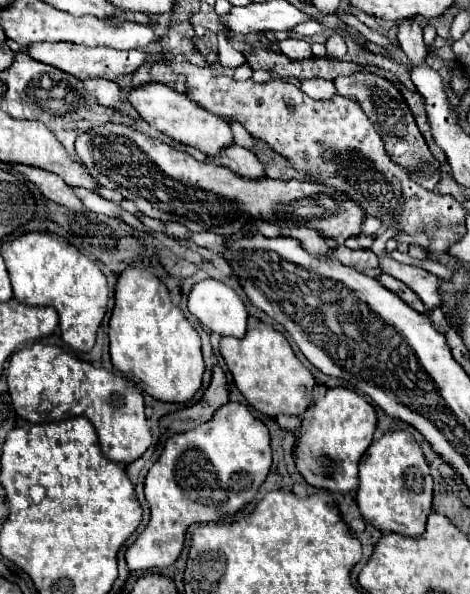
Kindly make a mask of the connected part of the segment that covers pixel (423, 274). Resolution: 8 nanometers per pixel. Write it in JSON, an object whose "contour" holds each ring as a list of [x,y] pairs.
{"contour":[[[381,257],[379,263],[381,263],[383,273],[389,273],[395,279],[403,281],[405,285],[409,285],[421,297],[421,301],[425,303],[425,307],[429,311],[433,311],[433,309],[443,305],[443,299],[441,299],[441,279],[437,275],[427,273],[425,269],[419,269],[419,267],[397,263],[391,257]]]}

